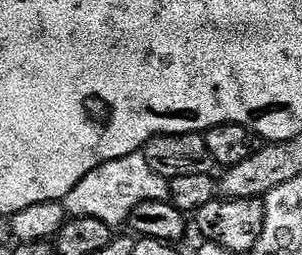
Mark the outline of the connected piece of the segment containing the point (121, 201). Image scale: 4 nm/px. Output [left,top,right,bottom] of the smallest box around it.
[65,152,169,228]

